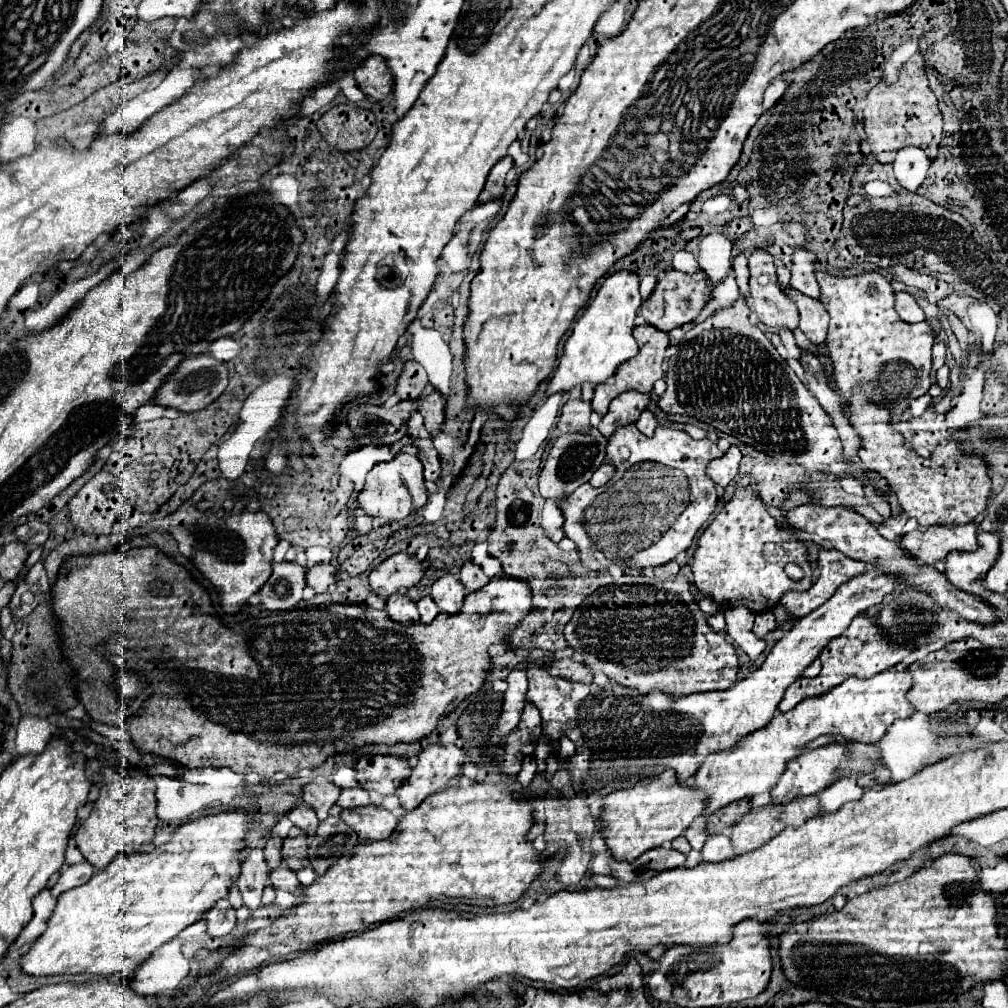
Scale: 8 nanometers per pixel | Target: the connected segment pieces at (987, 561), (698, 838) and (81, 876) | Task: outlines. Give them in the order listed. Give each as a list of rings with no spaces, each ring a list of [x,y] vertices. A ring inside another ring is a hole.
[[[981,532],[977,543],[975,552],[949,552],[945,558],[945,576],[949,582],[975,596],[985,590],[981,582],[995,556],[999,556],[999,538],[992,532]]]
[[[689,828],[689,830],[685,832],[685,838],[689,840],[689,844],[691,844],[691,848],[693,848],[693,850],[699,850],[699,848],[703,846],[703,842],[705,842],[707,834],[705,834],[703,830],[697,830],[697,828]]]
[[[89,862],[75,864],[75,866],[67,868],[67,870],[61,874],[59,882],[51,888],[53,898],[57,898],[57,896],[59,896],[61,892],[65,892],[65,890],[71,890],[71,888],[77,888],[77,886],[85,884],[91,876],[93,876],[93,866],[91,866]]]

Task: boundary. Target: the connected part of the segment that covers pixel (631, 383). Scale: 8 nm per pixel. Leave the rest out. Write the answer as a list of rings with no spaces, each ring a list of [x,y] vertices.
[[[649,324],[649,342],[641,344],[637,356],[633,356],[633,360],[627,360],[625,364],[621,364],[621,366],[617,368],[615,376],[611,376],[611,380],[607,380],[607,382],[603,382],[603,384],[599,384],[599,386],[595,388],[595,396],[593,396],[593,400],[591,400],[593,410],[599,412],[599,414],[605,414],[609,402],[611,402],[615,396],[619,396],[621,392],[625,392],[625,390],[651,392],[653,382],[659,380],[659,378],[663,376],[661,362],[663,362],[663,358],[665,358],[665,350],[667,350],[667,346],[669,346],[669,336],[667,336],[663,330],[657,330],[655,326]]]

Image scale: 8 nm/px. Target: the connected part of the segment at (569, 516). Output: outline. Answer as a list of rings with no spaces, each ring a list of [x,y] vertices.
[[[589,482],[581,484],[571,496],[565,496],[559,502],[559,508],[563,512],[563,518],[567,520],[565,524],[565,534],[579,534],[579,522],[583,518],[583,510],[593,502],[593,498],[603,492],[603,488],[593,488]]]

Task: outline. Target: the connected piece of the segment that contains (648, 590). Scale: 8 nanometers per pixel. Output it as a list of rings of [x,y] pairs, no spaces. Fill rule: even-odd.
[[[655,584],[639,586],[603,586],[583,600],[565,624],[565,640],[573,650],[583,652],[585,666],[595,672],[605,672],[613,682],[635,688],[641,696],[659,690],[673,700],[697,692],[727,690],[737,682],[737,654],[735,648],[717,632],[713,632],[697,608],[689,592],[667,592]]]

